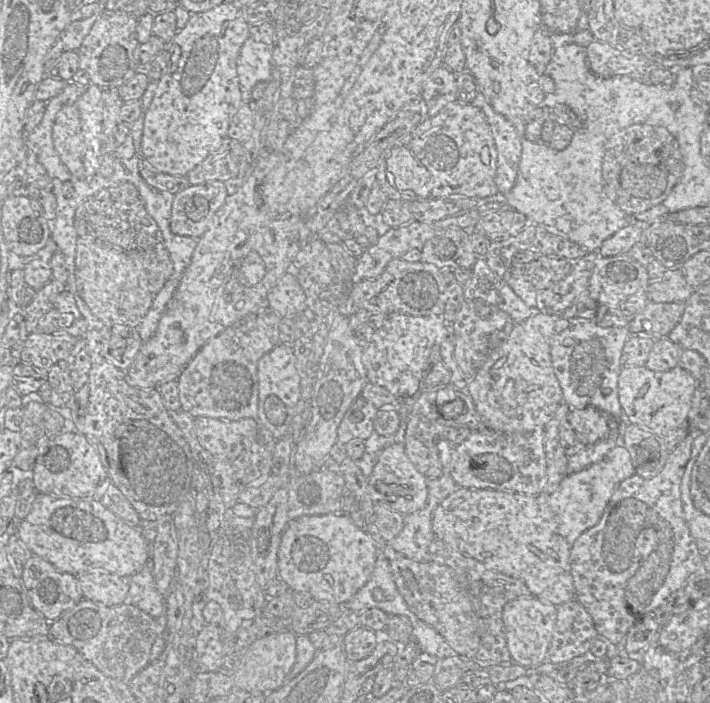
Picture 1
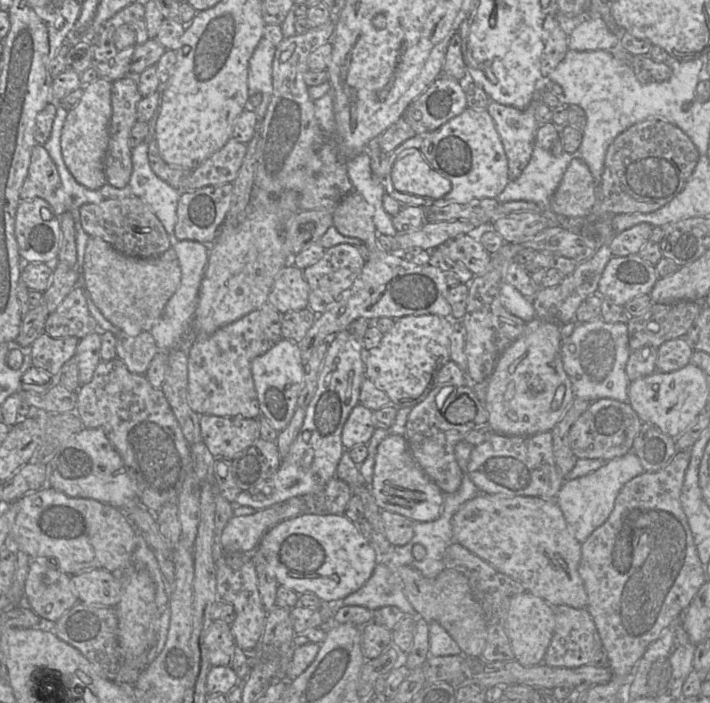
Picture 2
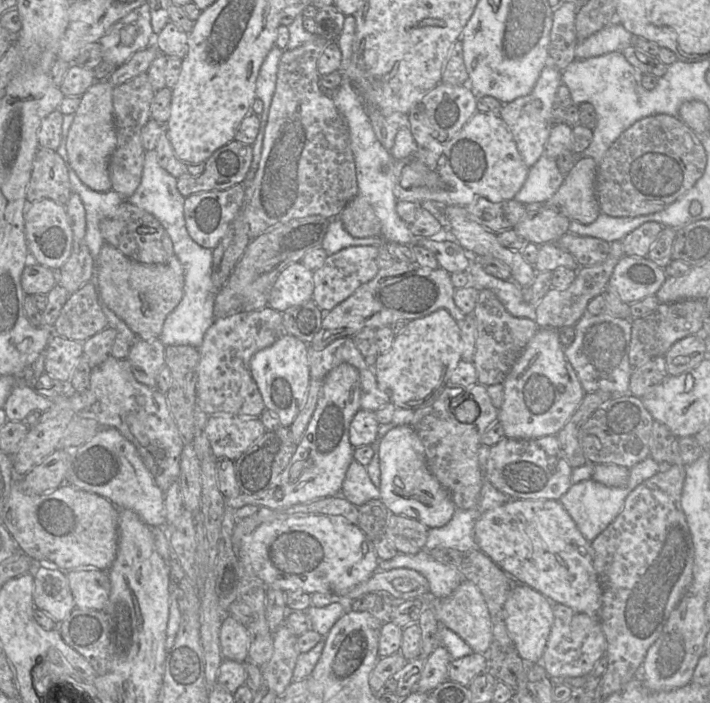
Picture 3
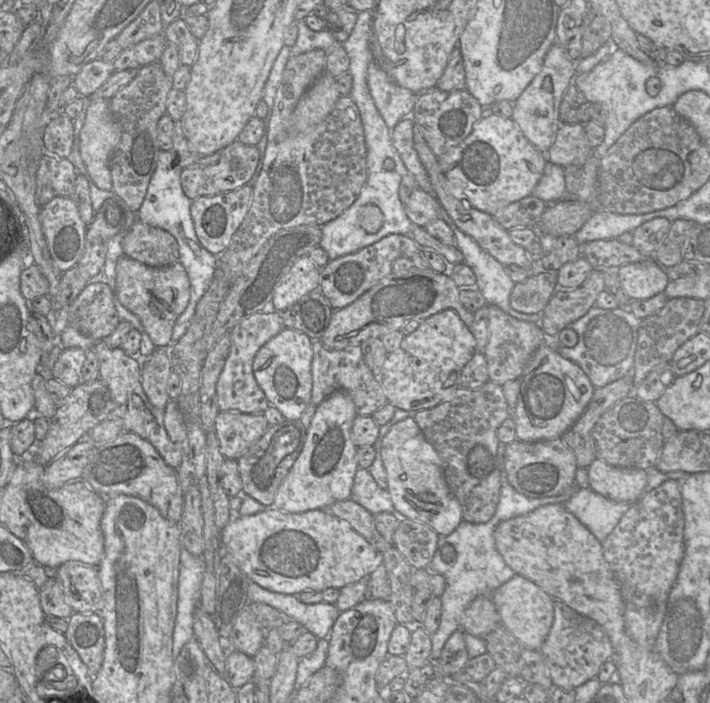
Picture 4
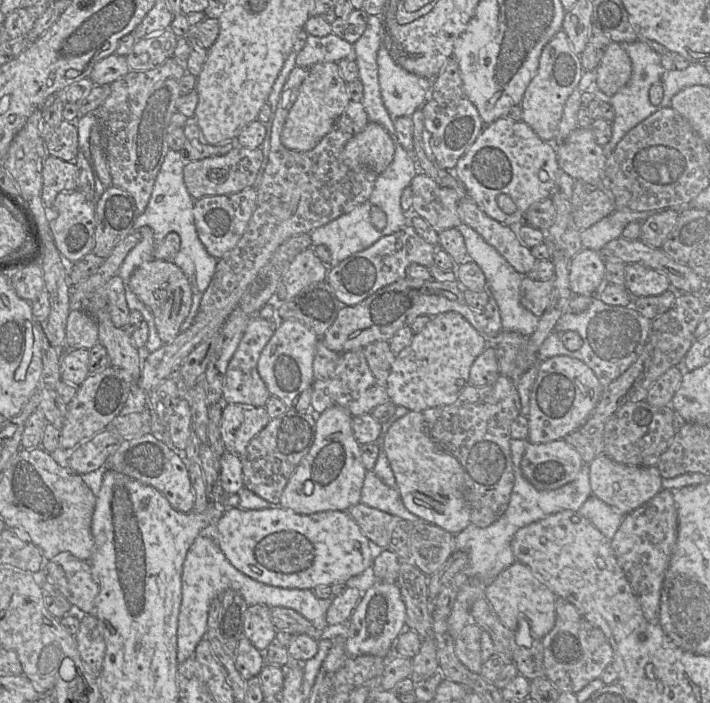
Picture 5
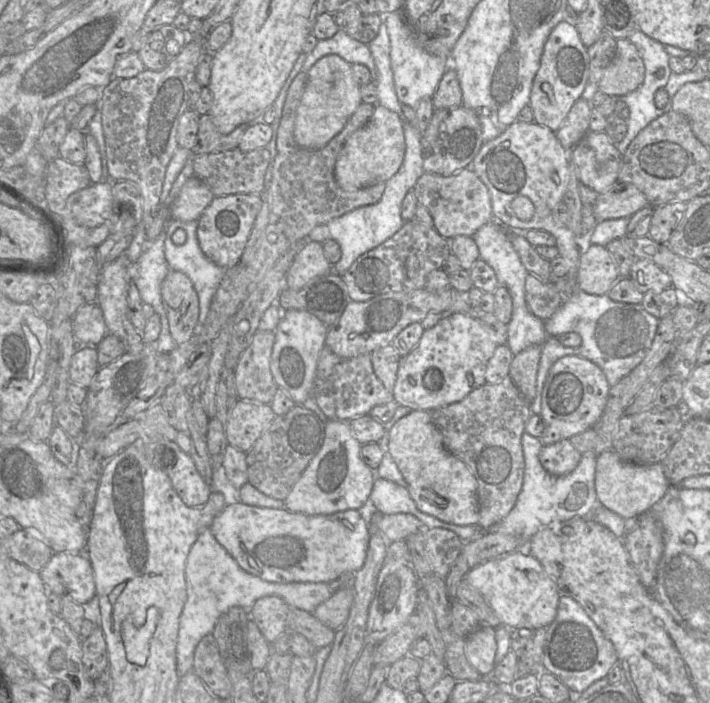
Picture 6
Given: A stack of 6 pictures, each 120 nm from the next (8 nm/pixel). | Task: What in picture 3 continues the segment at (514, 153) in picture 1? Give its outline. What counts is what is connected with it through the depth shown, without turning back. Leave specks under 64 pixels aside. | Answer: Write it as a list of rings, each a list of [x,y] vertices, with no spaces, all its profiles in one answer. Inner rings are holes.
[[[548,64],[542,70],[533,90],[526,96],[515,99],[510,103],[503,104],[500,111],[501,119],[510,129],[517,150],[527,167],[533,166],[545,153],[550,131],[552,129],[552,110],[555,106],[557,90],[562,84],[562,71]]]

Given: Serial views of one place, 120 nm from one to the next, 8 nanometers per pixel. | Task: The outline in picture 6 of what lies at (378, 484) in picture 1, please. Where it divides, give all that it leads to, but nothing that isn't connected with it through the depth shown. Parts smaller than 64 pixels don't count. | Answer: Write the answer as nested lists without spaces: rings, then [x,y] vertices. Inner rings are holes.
[[[412,410],[399,419],[390,430],[389,452],[420,511],[459,526],[478,525],[477,480],[469,467],[446,448],[430,412]]]

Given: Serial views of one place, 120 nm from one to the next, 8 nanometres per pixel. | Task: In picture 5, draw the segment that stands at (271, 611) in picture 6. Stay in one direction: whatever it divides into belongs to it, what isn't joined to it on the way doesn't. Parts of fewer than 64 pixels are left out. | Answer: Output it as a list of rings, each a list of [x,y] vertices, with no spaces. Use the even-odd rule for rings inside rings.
[[[262,604],[250,605],[244,613],[243,634],[263,653],[274,642],[277,632],[271,622],[269,608]]]

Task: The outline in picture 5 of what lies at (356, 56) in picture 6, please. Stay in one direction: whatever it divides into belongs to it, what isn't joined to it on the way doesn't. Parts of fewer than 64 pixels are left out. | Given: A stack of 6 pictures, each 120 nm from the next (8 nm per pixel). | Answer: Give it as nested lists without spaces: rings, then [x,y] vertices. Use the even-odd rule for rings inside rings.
[[[307,32],[303,49],[297,53],[296,66],[310,68],[318,63],[338,62],[342,59],[356,60],[354,45],[331,33],[317,37]]]

